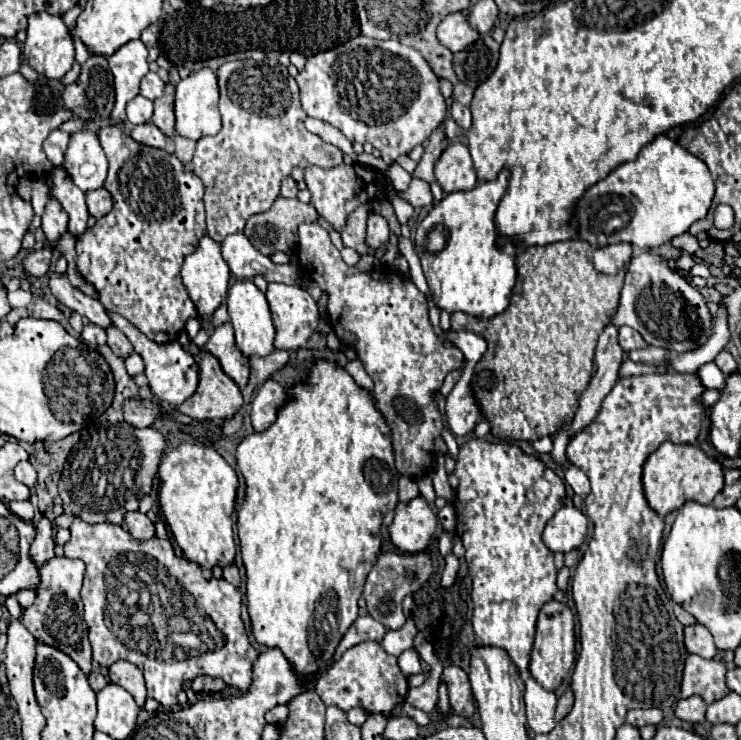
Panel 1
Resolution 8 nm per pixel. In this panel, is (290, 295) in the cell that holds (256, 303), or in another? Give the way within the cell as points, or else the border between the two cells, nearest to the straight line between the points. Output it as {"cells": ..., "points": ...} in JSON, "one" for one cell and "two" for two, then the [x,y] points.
{"cells":"two","points":[[265,293],[271,311],[273,326],[275,327],[276,332],[273,342],[274,347],[276,349]]}

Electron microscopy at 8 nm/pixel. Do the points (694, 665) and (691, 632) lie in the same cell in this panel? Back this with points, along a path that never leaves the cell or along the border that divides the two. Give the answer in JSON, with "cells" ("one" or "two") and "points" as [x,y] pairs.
{"cells":"two","points":[[688,653],[698,654],[699,656],[701,656],[701,658],[706,659],[714,659],[717,657]]}

